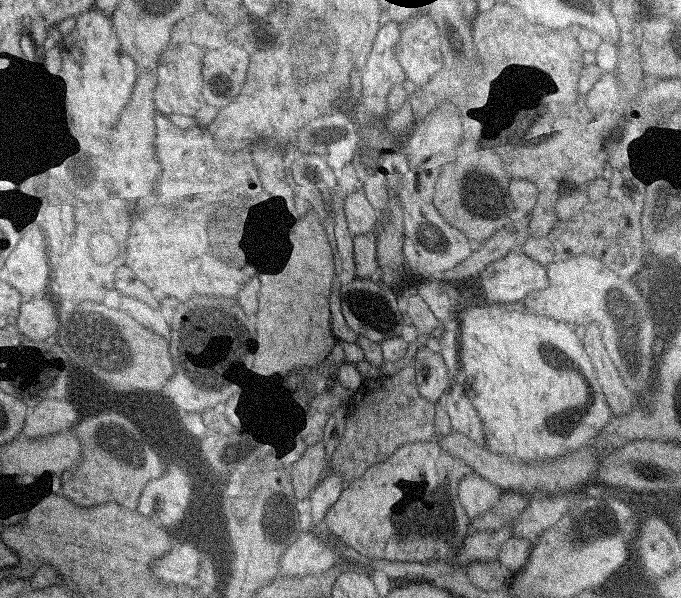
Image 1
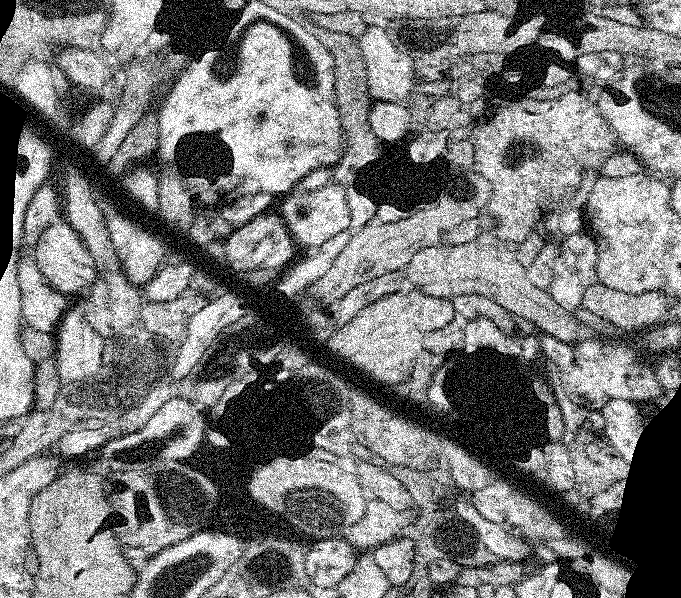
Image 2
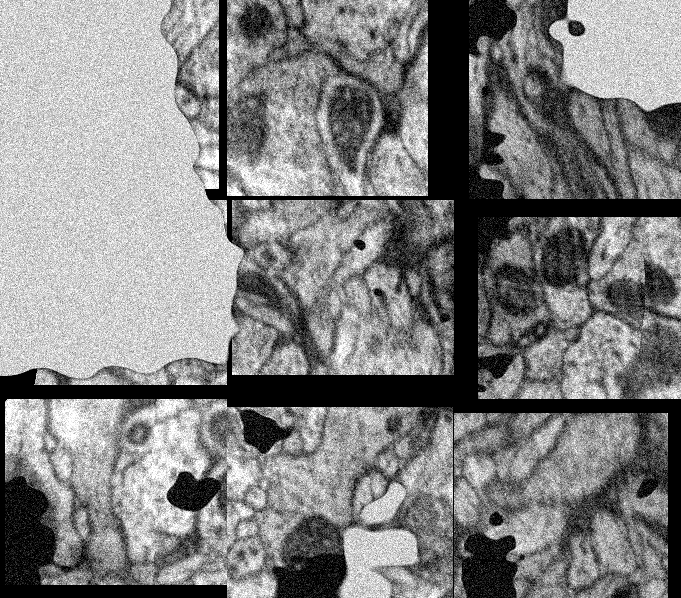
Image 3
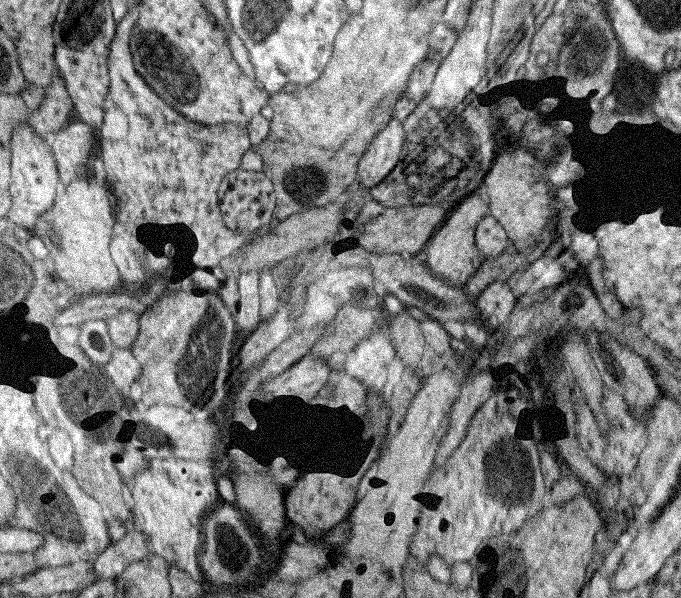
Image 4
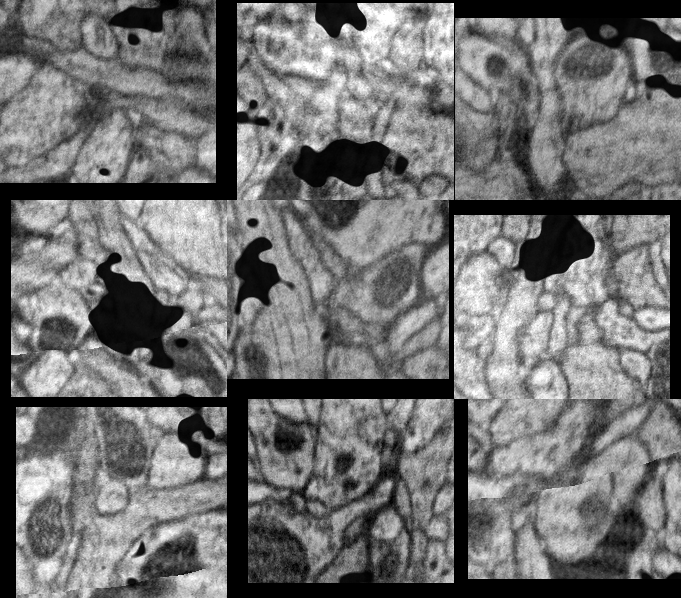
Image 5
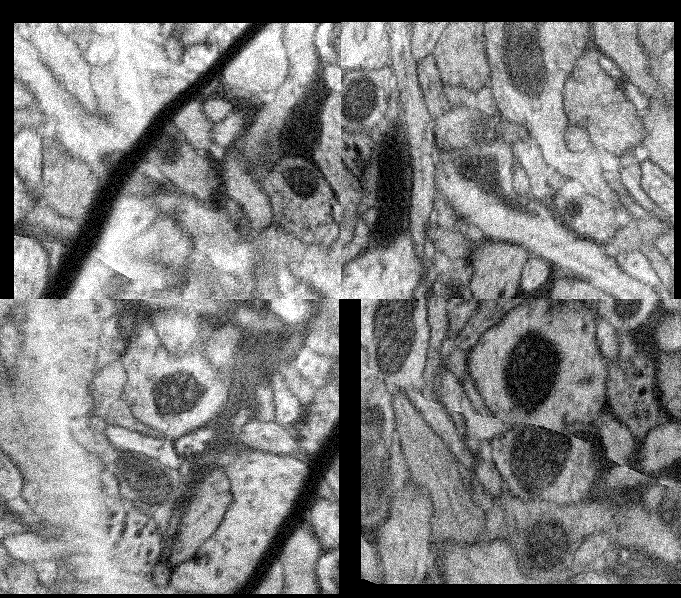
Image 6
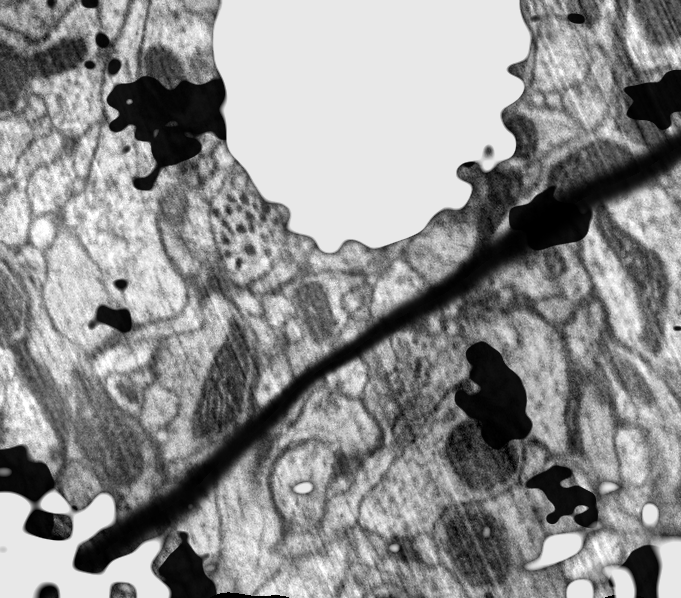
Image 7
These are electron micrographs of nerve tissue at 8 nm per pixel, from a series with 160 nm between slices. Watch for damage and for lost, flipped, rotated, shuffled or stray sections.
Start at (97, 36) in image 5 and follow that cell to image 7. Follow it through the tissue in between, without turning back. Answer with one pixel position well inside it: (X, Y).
(349, 378)

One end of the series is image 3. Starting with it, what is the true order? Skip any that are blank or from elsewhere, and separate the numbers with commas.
3, 4, 7, 6, 5, 2, 1

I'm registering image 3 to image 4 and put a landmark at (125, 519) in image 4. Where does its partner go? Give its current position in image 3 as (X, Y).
(117, 519)

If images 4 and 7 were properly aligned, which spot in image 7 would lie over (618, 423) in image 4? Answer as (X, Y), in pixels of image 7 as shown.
(613, 401)

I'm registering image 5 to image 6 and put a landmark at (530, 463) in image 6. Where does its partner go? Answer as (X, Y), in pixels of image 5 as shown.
(378, 277)

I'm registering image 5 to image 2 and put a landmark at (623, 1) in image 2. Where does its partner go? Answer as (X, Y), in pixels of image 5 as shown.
(263, 31)

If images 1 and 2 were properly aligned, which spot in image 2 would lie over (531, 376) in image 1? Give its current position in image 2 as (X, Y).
(270, 91)

